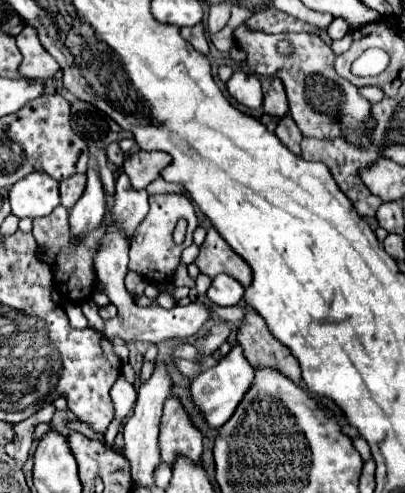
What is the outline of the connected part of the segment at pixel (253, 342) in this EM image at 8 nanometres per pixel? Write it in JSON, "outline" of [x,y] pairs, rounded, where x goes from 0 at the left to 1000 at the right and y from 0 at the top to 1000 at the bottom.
{"outline":[[[610,627],[600,655],[585,667],[585,696],[600,704],[600,720],[625,744],[674,744],[728,777],[743,773],[733,728],[714,704],[674,684],[654,647],[630,627]]]}

